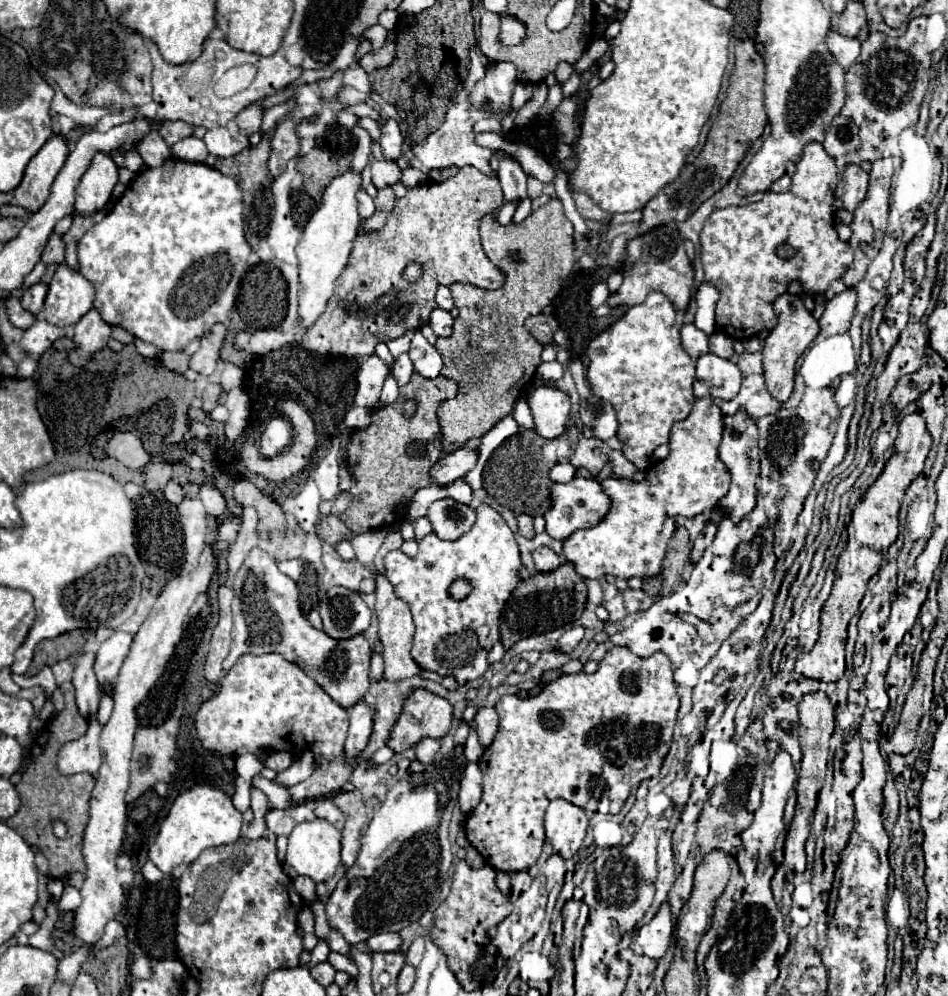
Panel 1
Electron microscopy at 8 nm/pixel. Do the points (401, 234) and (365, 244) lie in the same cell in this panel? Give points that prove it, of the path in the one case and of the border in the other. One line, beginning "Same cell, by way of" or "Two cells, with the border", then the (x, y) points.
Same cell, by way of (392, 243)

